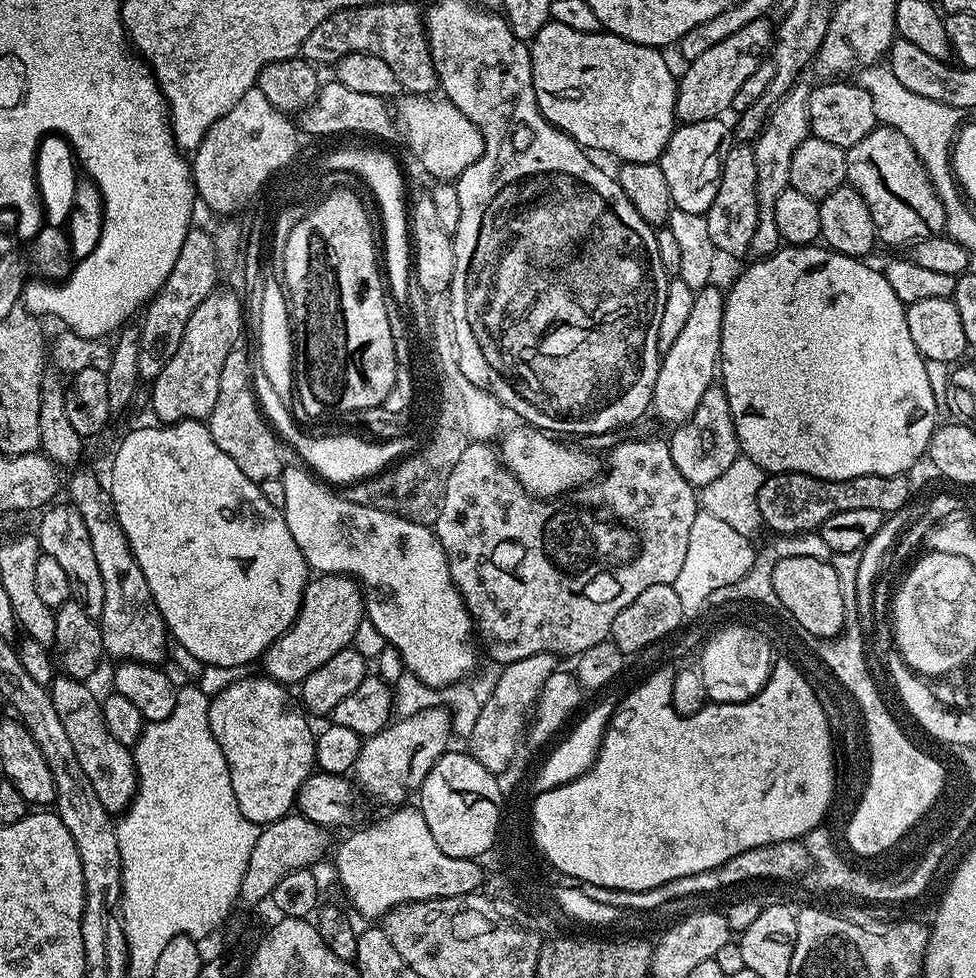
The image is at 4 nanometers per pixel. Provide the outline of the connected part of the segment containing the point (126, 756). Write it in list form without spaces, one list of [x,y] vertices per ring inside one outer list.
[[[58,674],[49,685],[54,709],[63,725],[78,762],[88,776],[98,800],[102,802],[111,814],[123,813],[132,802],[136,793],[136,768],[133,766],[132,754],[127,745],[118,742],[104,724],[101,718],[99,699],[85,681],[71,679],[69,676]]]

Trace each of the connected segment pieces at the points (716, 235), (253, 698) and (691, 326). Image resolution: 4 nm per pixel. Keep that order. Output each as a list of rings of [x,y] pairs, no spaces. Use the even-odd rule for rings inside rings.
[[[736,142],[725,151],[722,174],[718,182],[718,194],[714,194],[714,202],[710,202],[710,210],[705,215],[707,229],[710,230],[710,239],[717,253],[728,256],[744,256],[750,246],[750,240],[754,238],[754,230],[758,230],[758,194],[755,193],[757,181],[757,167],[755,154],[747,143]]]
[[[257,674],[257,676],[250,677],[249,680],[236,680],[233,684],[226,685],[217,696],[213,695],[208,702],[210,730],[214,734],[218,746],[222,746],[222,754],[226,758],[226,766],[230,770],[230,782],[234,786],[234,798],[238,802],[238,810],[242,810],[244,817],[250,822],[254,822],[257,826],[272,824],[274,821],[282,820],[289,815],[293,811],[296,795],[302,786],[302,782],[306,782],[306,778],[311,776],[316,768],[316,736],[314,735],[314,728],[312,732],[311,726],[308,725],[309,717],[301,711],[293,697],[293,701],[288,697],[288,692],[289,689],[285,685],[279,684],[276,680],[270,680],[263,674]]]
[[[707,286],[696,292],[694,306],[690,306],[690,318],[686,318],[686,326],[682,326],[678,338],[674,338],[674,346],[670,346],[670,350],[663,353],[660,369],[654,382],[650,408],[653,413],[656,411],[657,418],[664,424],[672,424],[671,426],[685,424],[694,414],[694,410],[698,410],[698,402],[702,402],[702,394],[706,394],[706,390],[713,387],[714,381],[717,379],[726,296],[723,291],[719,292],[714,287]]]

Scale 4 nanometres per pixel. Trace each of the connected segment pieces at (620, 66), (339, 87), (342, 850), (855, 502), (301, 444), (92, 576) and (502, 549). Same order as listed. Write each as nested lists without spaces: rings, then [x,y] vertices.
[[[549,22],[530,41],[530,51],[534,94],[548,123],[571,136],[581,148],[608,150],[620,162],[659,161],[678,127],[675,110],[678,76],[672,73],[659,47],[638,45],[607,30],[583,32]]]
[[[332,80],[321,83],[316,94],[316,101],[299,113],[298,124],[312,136],[336,136],[339,132],[365,132],[368,136],[377,136],[380,140],[388,140],[397,135],[398,125],[394,119],[393,109],[383,96],[362,94],[362,90],[354,90],[351,84]]]
[[[393,807],[389,816],[349,831],[336,848],[336,876],[349,902],[364,916],[384,918],[402,904],[475,893],[485,883],[476,860],[442,854],[419,807],[408,807]]]
[[[777,470],[765,475],[762,490],[758,490],[758,510],[764,524],[781,536],[815,533],[830,518],[846,510],[878,510],[889,514],[902,510],[914,495],[914,487],[907,475],[879,476],[862,474],[858,478],[823,480],[798,470]]]
[[[288,416],[281,418],[278,435],[287,447],[289,444],[305,460],[301,461],[319,479],[332,486],[351,486],[361,480],[367,480],[369,476],[376,476],[397,460],[409,455],[414,448],[408,436],[398,437],[393,444],[375,444],[374,441],[363,440],[360,436],[307,436]]]
[[[53,503],[45,507],[39,513],[40,525],[34,531],[35,539],[38,541],[41,553],[54,558],[62,565],[62,571],[66,578],[70,578],[70,590],[72,599],[86,614],[94,618],[102,614],[102,602],[106,598],[106,590],[102,582],[102,573],[98,570],[98,561],[94,558],[94,546],[90,546],[90,530],[86,530],[84,516],[78,514],[78,510],[67,503]]]
[[[628,440],[620,442],[615,448],[607,453],[608,464],[606,460],[606,471],[599,478],[592,481],[591,484],[583,484],[580,488],[573,488],[572,491],[564,493],[563,496],[555,498],[541,498],[534,496],[526,491],[518,482],[518,478],[514,478],[514,474],[504,467],[497,449],[488,442],[471,442],[464,449],[458,452],[458,464],[454,466],[454,470],[450,470],[450,478],[444,487],[444,494],[440,502],[440,507],[436,513],[436,523],[434,531],[440,540],[442,550],[446,550],[446,558],[450,566],[450,574],[452,580],[456,584],[456,589],[460,592],[464,604],[468,608],[468,613],[472,615],[472,623],[475,631],[478,633],[479,643],[488,651],[488,656],[492,660],[497,660],[497,665],[503,666],[510,662],[518,662],[518,658],[530,658],[530,654],[542,654],[543,652],[553,652],[558,658],[575,658],[580,653],[590,650],[590,646],[598,646],[598,642],[609,639],[612,635],[612,623],[614,618],[618,618],[618,614],[622,614],[622,610],[626,610],[626,606],[630,606],[630,602],[634,602],[634,598],[638,598],[638,594],[642,594],[642,590],[646,590],[649,586],[658,586],[659,584],[673,584],[678,578],[678,573],[682,571],[682,561],[686,558],[686,545],[690,543],[690,525],[694,522],[698,511],[698,492],[693,488],[690,482],[686,482],[686,478],[682,478],[682,474],[678,474],[678,466],[674,466],[674,458],[670,454],[667,443],[660,440]]]

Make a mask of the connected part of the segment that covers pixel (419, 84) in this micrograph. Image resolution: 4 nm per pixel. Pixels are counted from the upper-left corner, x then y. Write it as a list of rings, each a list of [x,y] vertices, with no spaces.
[[[412,4],[374,5],[370,10],[336,12],[318,30],[306,38],[302,49],[303,59],[317,65],[339,62],[351,52],[374,54],[394,70],[401,89],[405,93],[431,93],[437,87],[436,69],[432,67],[432,55],[428,49],[426,20]]]

